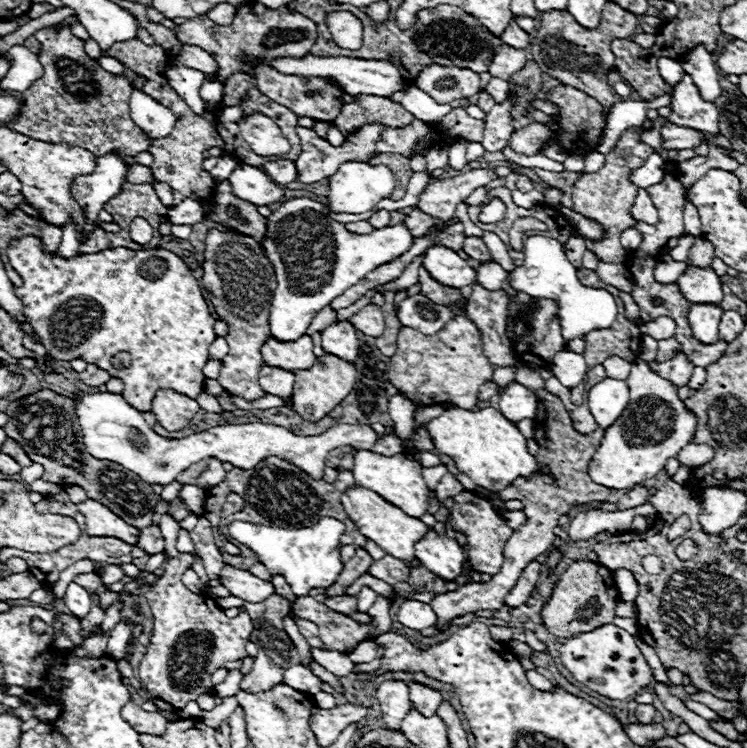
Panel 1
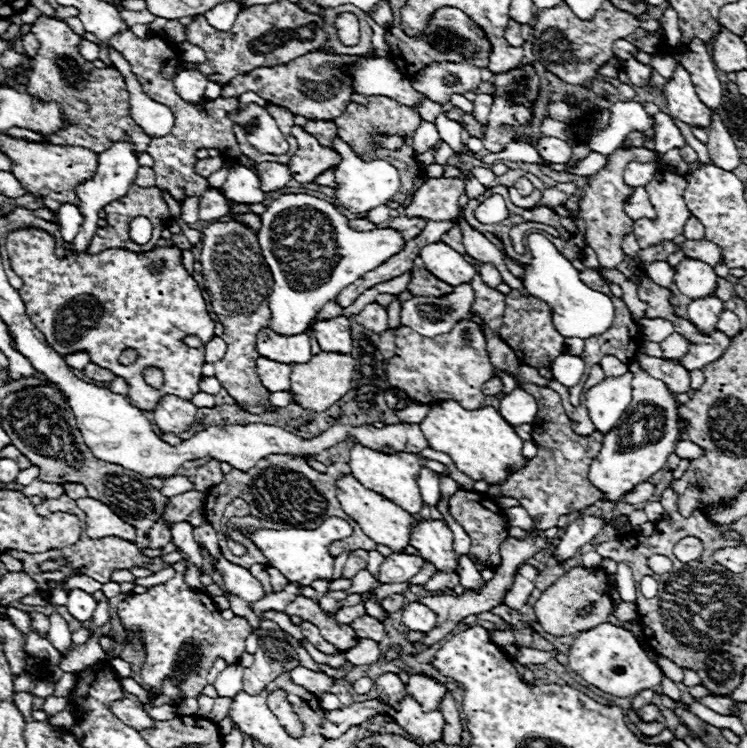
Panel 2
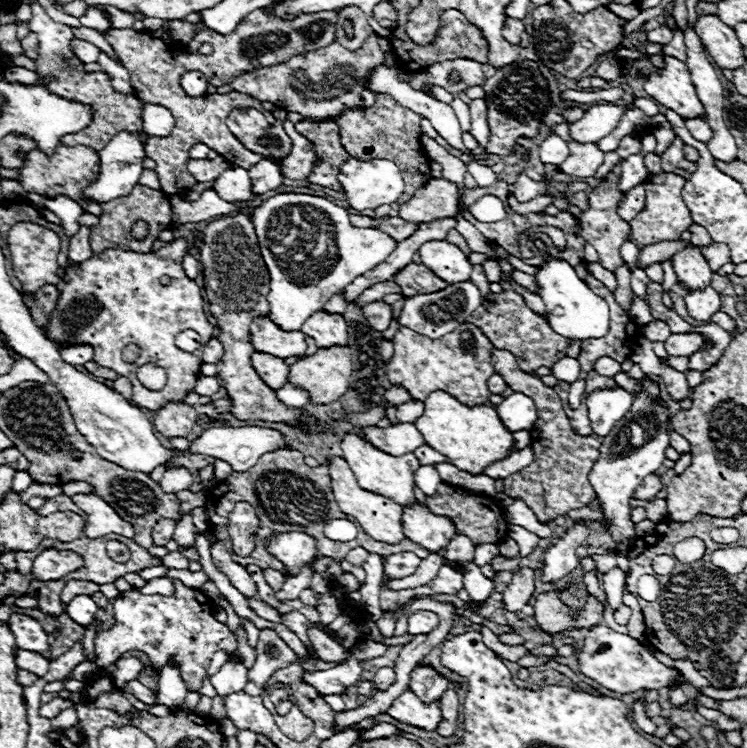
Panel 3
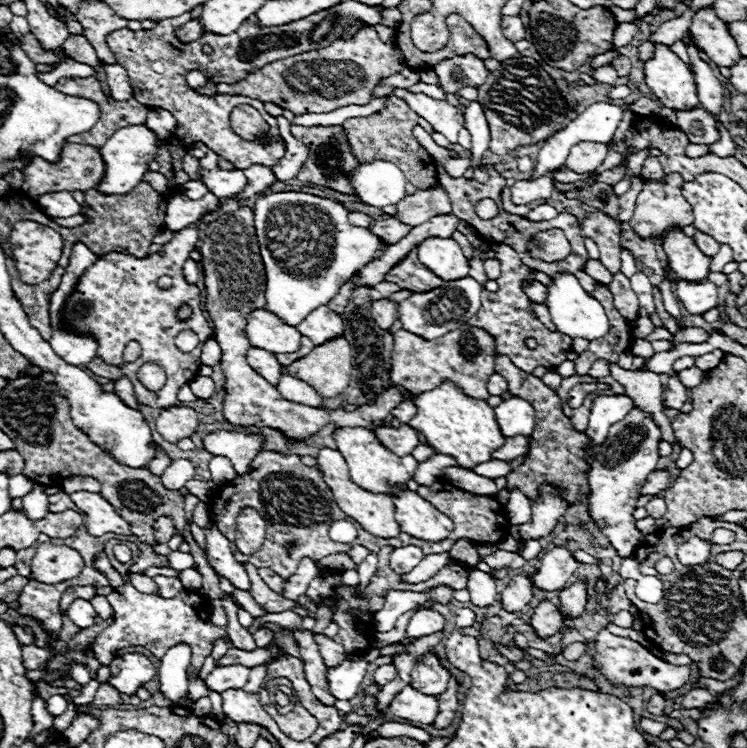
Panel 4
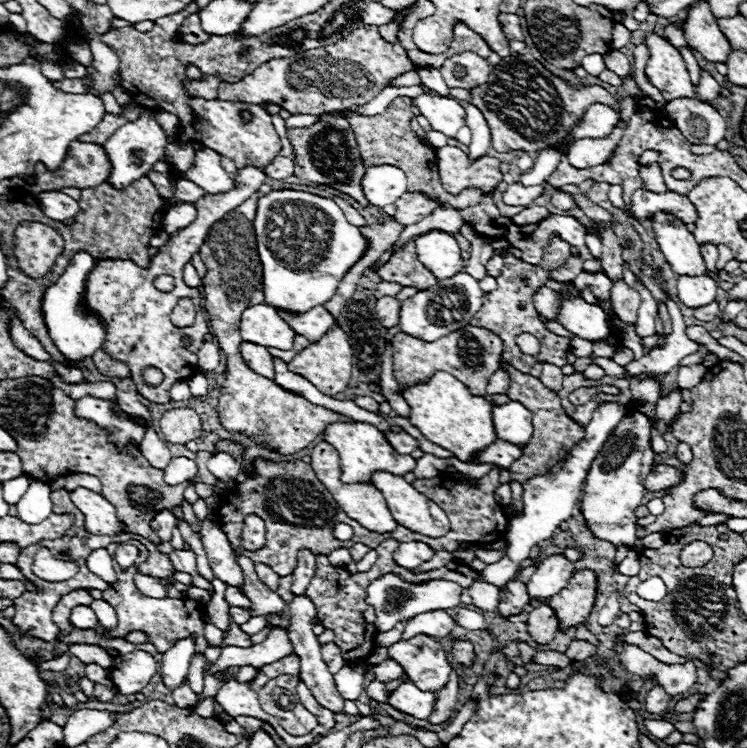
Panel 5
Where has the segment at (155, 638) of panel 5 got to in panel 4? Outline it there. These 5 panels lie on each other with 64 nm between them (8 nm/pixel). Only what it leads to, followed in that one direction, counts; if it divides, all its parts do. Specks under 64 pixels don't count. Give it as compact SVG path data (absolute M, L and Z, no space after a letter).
M124 584L120 588L114 588L114 592L106 598L114 608L114 624L110 624L94 642L92 650L96 652L100 664L110 664L116 657L116 650L122 646L146 646L156 658L162 658L168 648L186 642L192 646L192 662L188 668L190 674L200 672L204 658L212 652L214 640L218 636L224 636L226 642L230 642L226 630L210 622L208 604L204 604L206 600L190 590L182 590L178 596L166 600L160 596L142 594L132 584Z

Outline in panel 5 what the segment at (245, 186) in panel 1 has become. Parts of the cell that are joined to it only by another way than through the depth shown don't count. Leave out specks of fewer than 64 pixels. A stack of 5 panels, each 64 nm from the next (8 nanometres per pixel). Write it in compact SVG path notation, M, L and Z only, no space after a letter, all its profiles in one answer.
M212 148L198 150L194 154L192 168L180 174L180 178L196 182L196 186L204 186L204 190L210 194L222 194L234 186L230 174L220 166L220 154L216 154Z

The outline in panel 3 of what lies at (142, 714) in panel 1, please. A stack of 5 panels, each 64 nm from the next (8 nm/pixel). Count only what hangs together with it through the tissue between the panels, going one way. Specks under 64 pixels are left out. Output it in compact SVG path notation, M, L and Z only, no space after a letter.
M120 690L100 694L94 706L98 706L98 708L110 708L110 710L116 710L120 714L124 714L124 712L136 712L136 708L132 708L132 704L122 696Z

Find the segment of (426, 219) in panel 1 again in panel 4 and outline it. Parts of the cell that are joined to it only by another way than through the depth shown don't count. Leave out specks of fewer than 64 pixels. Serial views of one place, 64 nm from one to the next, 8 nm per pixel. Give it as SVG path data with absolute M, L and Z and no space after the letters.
M386 216L384 220L378 220L376 224L372 224L370 228L372 228L372 234L376 234L382 242L396 244L404 234L410 232L412 226L402 224L400 220L396 220L396 218L392 218L392 216Z

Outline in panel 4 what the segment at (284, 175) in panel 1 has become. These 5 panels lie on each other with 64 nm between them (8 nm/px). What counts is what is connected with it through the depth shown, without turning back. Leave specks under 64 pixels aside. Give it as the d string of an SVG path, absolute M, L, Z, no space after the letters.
M254 164L254 166L246 168L244 176L248 178L248 186L240 194L236 194L238 200L246 200L246 198L250 198L254 194L262 194L272 182L276 182L272 170L266 168L266 166L260 166L260 164Z

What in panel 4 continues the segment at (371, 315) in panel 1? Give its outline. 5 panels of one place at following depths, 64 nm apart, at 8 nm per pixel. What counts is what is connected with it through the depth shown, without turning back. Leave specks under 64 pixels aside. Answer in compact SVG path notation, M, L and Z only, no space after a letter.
M388 298L372 302L372 318L380 328L388 330L394 324L394 320L398 320L398 304Z

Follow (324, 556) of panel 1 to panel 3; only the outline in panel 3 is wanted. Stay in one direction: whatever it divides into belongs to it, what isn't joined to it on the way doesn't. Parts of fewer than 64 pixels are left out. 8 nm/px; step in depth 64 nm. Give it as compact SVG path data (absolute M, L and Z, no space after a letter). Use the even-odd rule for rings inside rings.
M334 518L334 520L330 520L330 522L326 524L324 532L326 532L326 536L328 536L330 540L350 542L350 540L354 540L354 534L358 532L358 528L356 528L356 524L352 524L350 520ZM302 532L280 534L278 538L270 540L266 548L290 568L288 576L294 576L302 568L302 564L308 564L314 571L314 564L320 558L316 554L315 539Z

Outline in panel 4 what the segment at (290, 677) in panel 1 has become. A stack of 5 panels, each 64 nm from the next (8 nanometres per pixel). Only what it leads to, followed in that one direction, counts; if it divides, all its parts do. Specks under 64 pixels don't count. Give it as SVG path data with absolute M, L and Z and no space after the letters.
M346 658L338 668L328 670L330 692L338 700L352 700L362 690L362 680L366 674L368 662L364 658Z

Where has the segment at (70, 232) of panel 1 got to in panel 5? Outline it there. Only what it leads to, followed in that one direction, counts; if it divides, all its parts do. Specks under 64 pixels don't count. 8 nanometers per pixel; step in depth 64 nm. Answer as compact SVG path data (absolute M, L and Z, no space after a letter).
M40 192L36 196L36 200L38 200L40 210L48 218L60 220L60 222L64 222L68 218L74 218L78 214L78 210L80 210L78 202L74 198L62 194L62 192Z

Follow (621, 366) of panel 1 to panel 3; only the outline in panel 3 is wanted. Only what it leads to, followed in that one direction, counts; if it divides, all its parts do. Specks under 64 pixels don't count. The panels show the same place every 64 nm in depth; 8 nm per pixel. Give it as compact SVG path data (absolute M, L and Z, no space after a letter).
M604 356L604 358L598 358L596 364L594 364L594 370L600 374L600 376L614 376L616 370L622 370L618 362L614 362L612 358Z

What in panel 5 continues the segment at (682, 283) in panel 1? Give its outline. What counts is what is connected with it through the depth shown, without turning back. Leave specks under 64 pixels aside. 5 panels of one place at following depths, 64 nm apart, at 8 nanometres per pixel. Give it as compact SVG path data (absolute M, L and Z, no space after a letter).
M660 212L652 216L652 230L664 258L670 262L674 272L706 274L706 264L700 254L700 246L696 244L692 232L688 232L684 222Z

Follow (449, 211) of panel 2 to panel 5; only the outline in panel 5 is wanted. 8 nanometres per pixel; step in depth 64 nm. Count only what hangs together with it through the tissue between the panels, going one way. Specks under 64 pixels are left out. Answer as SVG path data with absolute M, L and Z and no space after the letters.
M406 192L406 194L402 194L402 196L394 202L394 206L396 206L394 220L406 226L406 224L414 224L414 222L418 222L420 218L428 216L438 204L436 204L434 200L422 196L422 194L416 194L416 192L410 194L410 192Z

